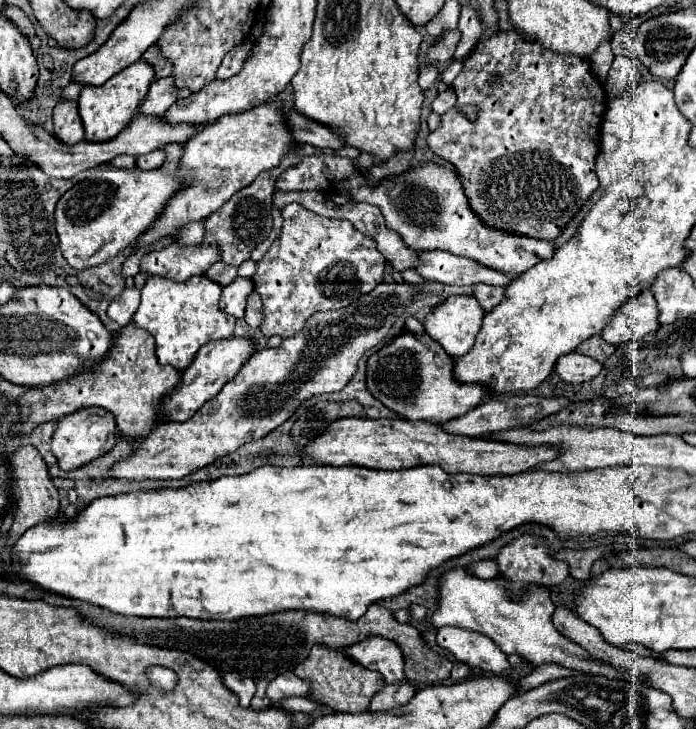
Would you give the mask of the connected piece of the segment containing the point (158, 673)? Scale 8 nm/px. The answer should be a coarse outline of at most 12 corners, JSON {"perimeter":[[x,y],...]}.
{"perimeter":[[164,666],[146,670],[150,686],[174,692],[178,676]]}

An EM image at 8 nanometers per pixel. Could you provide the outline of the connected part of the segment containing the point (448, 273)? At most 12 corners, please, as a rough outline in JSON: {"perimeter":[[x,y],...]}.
{"perimeter":[[442,250],[418,252],[414,270],[444,284],[506,286],[504,272]]}

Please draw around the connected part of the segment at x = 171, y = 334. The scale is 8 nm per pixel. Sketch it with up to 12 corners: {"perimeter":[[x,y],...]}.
{"perimeter":[[150,276],[132,322],[160,364],[186,370],[232,336],[222,284]]}

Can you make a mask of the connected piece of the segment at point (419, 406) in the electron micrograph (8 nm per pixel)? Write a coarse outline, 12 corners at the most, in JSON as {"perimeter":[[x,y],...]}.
{"perimeter":[[426,332],[368,358],[374,398],[406,420],[448,422],[490,396],[454,380]]}

